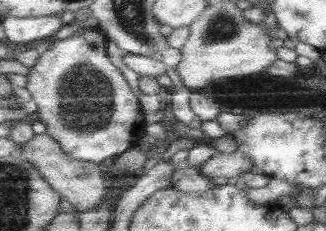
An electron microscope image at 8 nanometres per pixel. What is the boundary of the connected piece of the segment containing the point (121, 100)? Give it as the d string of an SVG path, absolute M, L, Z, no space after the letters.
M91 26L82 27L70 37L52 43L48 50L39 55L35 65L30 67L30 74L26 75L26 88L32 96L31 102L38 106L34 117L46 125L46 134L59 143L68 157L94 164L111 162L129 151L145 135L144 112L139 99L120 70L110 62L106 42L107 37L102 30Z

